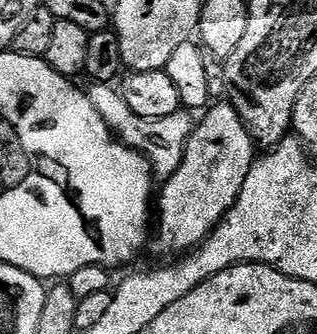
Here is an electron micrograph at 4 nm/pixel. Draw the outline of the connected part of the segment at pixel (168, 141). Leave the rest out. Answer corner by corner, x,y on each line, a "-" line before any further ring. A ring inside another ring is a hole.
92,83
89,95
93,106
97,106
97,114
111,128
112,133
123,143
134,148
136,152
142,152
151,164
151,171
160,181
167,180
181,166
183,155
187,149
187,139
193,131
192,113
181,110
177,114
169,114
169,118
141,118
129,110
123,101
123,93
118,87
111,84

